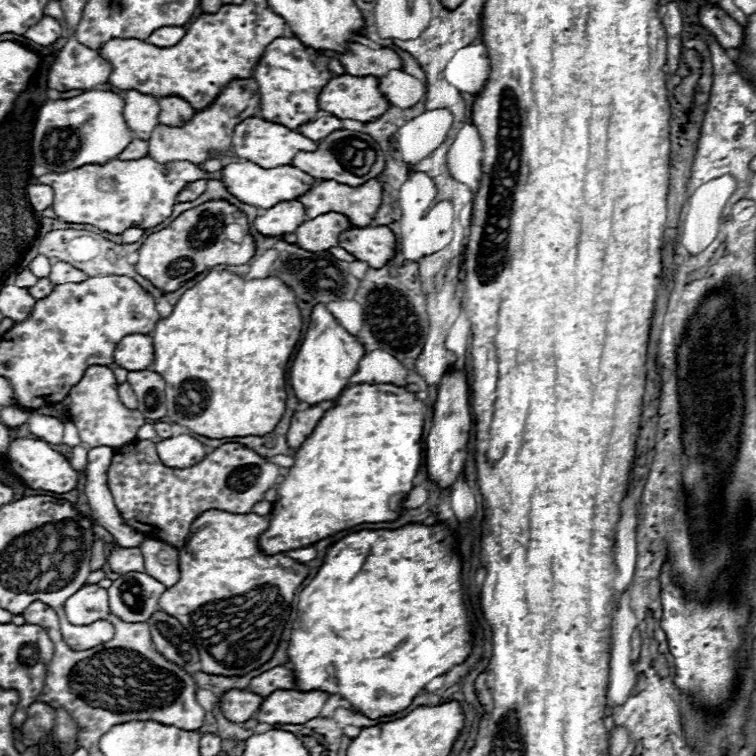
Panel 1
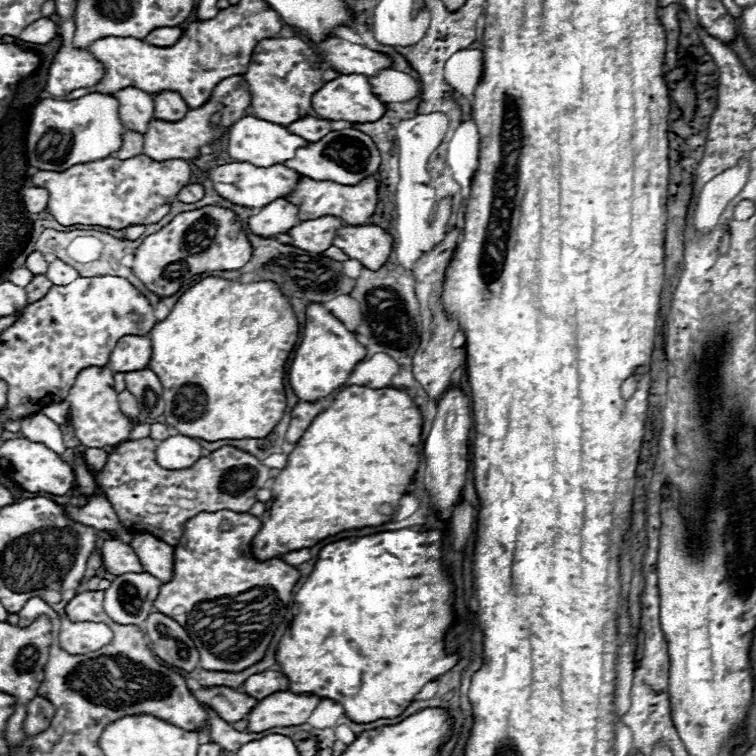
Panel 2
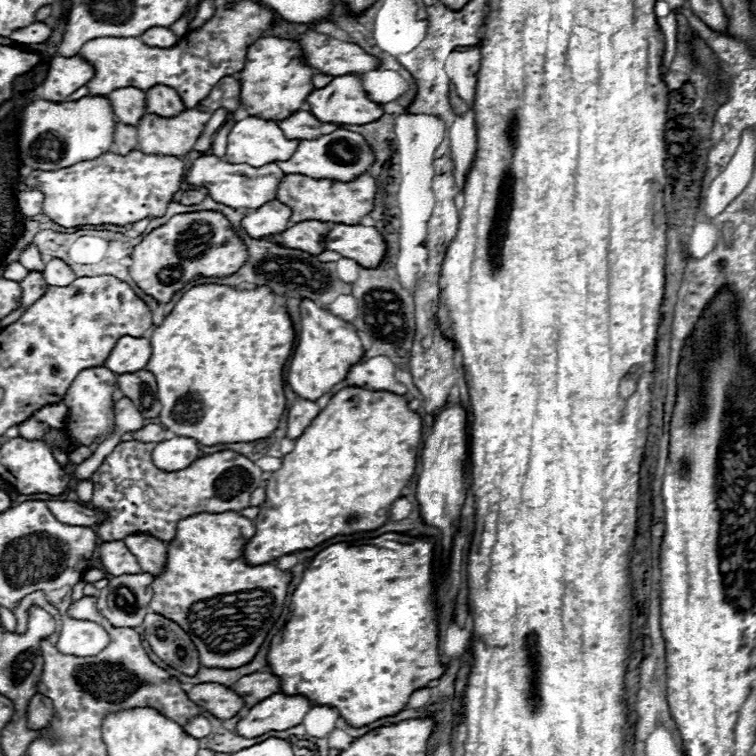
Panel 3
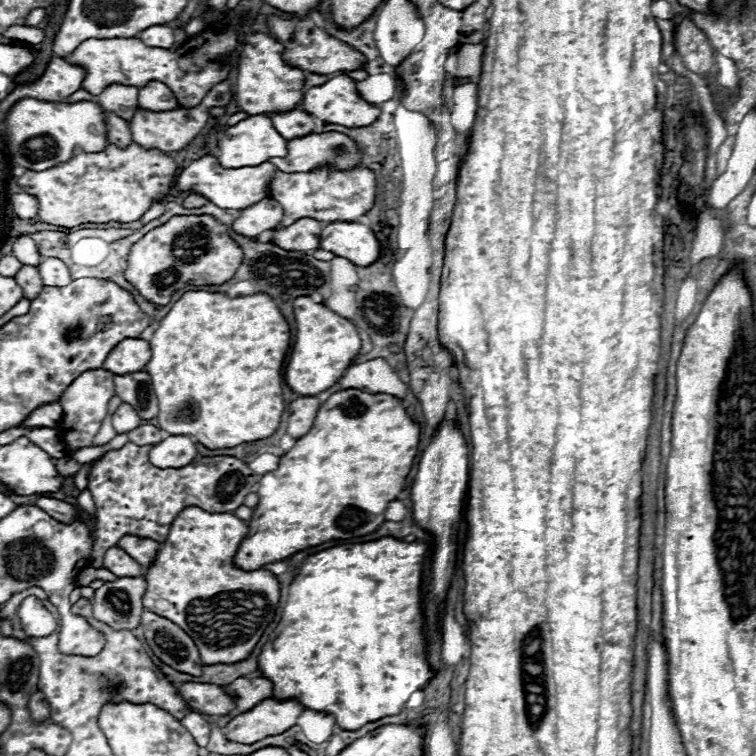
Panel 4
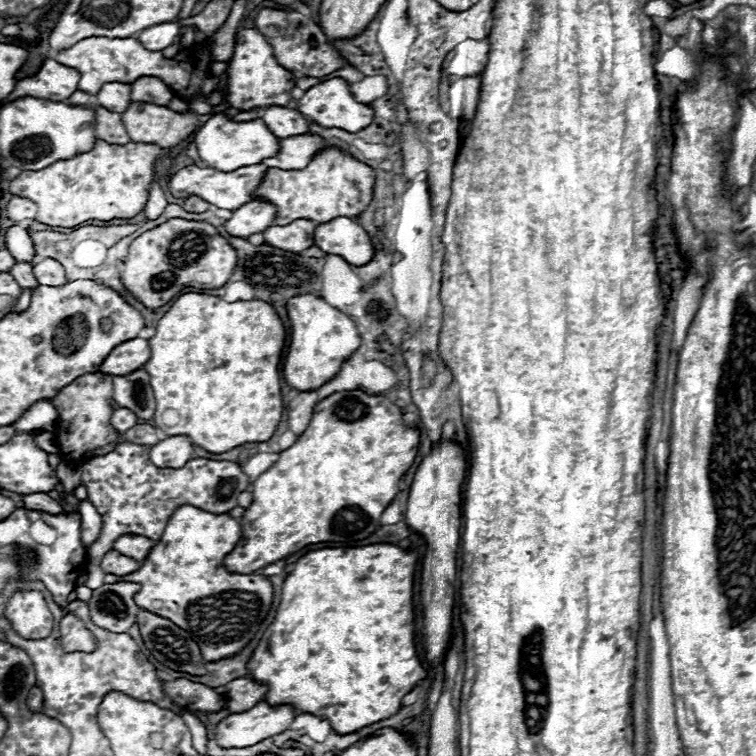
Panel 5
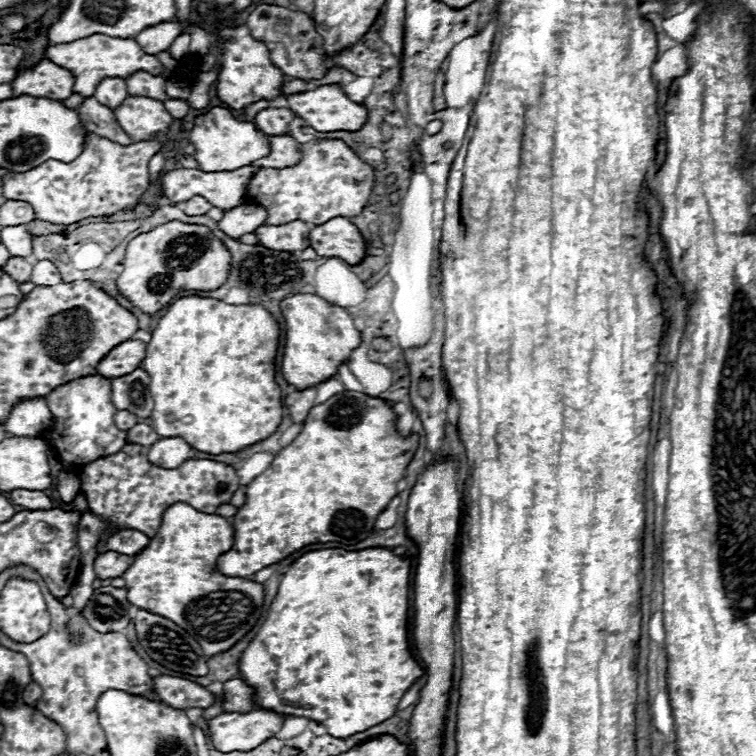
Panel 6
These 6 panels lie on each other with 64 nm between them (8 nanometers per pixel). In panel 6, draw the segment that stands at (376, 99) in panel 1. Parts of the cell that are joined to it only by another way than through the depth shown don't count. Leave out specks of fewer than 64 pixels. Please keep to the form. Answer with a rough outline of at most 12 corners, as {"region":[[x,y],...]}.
{"region":[[340,84],[288,96],[318,132],[356,132],[368,110]]}

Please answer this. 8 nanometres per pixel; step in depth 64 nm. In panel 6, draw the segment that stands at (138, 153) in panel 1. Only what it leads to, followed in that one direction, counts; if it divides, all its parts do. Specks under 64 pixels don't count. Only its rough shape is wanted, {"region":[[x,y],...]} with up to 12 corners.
{"region":[[86,98],[78,108],[88,132],[124,144],[132,138],[108,106]]}

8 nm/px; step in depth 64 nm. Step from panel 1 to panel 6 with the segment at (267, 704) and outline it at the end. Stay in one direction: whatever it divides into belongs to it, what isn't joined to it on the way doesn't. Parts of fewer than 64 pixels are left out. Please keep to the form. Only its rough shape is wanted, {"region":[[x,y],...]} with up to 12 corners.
{"region":[[254,708],[210,720],[220,752],[248,752],[272,738],[286,716]]}

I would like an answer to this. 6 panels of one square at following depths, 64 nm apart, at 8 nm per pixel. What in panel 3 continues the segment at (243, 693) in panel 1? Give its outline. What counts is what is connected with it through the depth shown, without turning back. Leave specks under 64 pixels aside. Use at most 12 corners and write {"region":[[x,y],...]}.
{"region":[[196,684],[188,698],[220,720],[246,706],[222,684]]}

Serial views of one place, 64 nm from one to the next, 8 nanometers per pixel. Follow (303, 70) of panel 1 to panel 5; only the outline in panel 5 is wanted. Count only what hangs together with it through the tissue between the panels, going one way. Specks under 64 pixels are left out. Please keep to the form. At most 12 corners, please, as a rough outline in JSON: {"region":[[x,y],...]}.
{"region":[[240,30],[226,98],[238,110],[286,106],[296,74],[258,30]]}

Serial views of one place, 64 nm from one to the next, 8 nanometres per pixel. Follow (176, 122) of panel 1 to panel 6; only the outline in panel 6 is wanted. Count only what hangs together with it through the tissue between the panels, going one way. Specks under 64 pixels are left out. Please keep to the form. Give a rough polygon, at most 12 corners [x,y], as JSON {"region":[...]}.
{"region":[[148,72],[126,80],[128,94],[166,102],[166,80]]}

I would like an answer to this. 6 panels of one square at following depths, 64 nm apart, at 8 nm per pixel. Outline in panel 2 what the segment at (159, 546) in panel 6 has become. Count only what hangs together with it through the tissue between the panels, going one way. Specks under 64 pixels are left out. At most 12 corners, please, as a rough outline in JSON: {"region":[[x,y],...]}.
{"region":[[260,518],[188,520],[156,610],[200,668],[260,662],[300,570],[250,550]]}

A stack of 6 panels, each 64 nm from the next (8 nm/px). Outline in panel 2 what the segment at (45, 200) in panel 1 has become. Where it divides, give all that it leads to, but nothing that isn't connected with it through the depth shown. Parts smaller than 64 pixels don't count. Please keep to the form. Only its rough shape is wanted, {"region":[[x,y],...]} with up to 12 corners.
{"region":[[40,186],[22,190],[28,214],[46,210],[48,190]]}

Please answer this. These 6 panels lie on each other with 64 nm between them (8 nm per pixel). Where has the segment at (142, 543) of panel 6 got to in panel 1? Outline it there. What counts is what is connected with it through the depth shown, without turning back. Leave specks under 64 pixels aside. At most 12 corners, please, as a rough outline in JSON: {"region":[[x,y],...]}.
{"region":[[146,538],[146,572],[166,588],[180,580],[178,550]]}

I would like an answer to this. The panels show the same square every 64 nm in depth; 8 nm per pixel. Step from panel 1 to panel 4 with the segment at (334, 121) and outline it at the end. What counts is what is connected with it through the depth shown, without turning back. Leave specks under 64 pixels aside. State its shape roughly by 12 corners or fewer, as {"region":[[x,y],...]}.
{"region":[[304,110],[272,114],[286,140],[316,132],[316,120]]}

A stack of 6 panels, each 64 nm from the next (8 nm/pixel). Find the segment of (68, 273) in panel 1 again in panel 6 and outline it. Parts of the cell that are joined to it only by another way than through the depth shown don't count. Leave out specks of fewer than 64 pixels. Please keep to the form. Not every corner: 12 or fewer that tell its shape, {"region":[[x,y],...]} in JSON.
{"region":[[40,260],[32,268],[30,282],[54,286],[62,282],[54,262]]}

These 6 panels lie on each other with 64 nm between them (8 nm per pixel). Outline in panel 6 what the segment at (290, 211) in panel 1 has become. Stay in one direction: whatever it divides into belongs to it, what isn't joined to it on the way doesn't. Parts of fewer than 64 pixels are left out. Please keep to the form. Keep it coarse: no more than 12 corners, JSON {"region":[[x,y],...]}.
{"region":[[242,204],[224,212],[220,230],[240,238],[264,226],[268,212]]}

